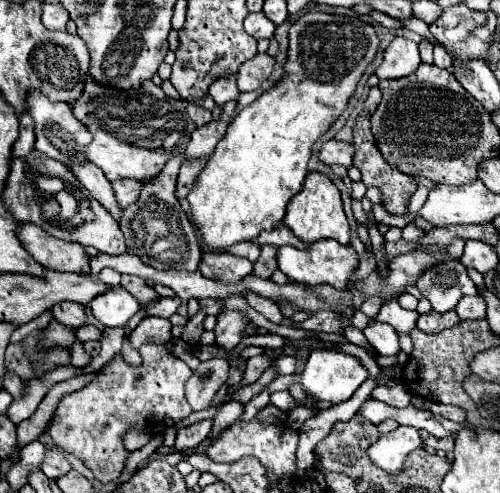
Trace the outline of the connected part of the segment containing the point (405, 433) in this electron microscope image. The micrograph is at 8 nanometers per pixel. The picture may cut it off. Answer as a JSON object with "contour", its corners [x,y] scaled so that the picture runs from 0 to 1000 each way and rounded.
{"contour":[[[800,862],[792,874],[760,882],[760,890],[736,911],[736,927],[772,959],[792,959],[800,955],[812,923],[836,907],[844,907],[836,870]]]}

